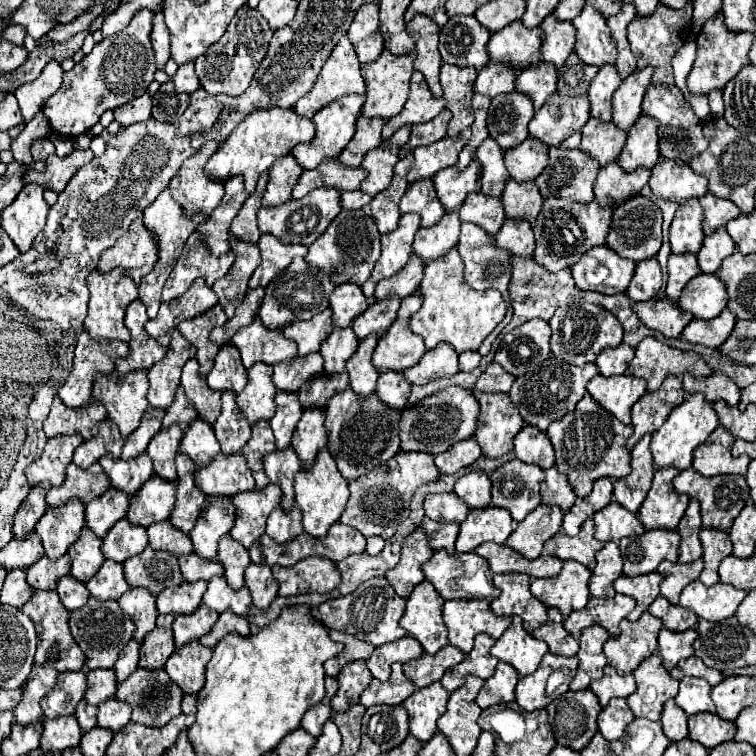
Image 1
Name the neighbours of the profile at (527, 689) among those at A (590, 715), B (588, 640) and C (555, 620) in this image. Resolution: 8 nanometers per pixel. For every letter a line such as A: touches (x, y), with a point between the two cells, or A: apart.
A: touches (551, 700)
B: touches (575, 672)
C: touches (562, 655)

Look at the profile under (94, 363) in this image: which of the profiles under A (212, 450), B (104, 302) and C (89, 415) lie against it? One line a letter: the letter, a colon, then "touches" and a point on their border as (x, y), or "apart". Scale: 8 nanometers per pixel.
A: apart
B: touches (104, 338)
C: touches (71, 407)

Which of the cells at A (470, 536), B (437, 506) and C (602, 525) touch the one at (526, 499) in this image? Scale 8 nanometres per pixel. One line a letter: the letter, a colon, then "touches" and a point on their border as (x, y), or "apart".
A: touches (506, 510)
B: apart
C: apart

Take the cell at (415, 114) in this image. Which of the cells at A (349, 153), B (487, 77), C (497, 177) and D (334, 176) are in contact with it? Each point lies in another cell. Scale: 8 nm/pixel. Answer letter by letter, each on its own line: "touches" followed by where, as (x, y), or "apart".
A: touches (381, 131)
B: apart
C: apart
D: apart

